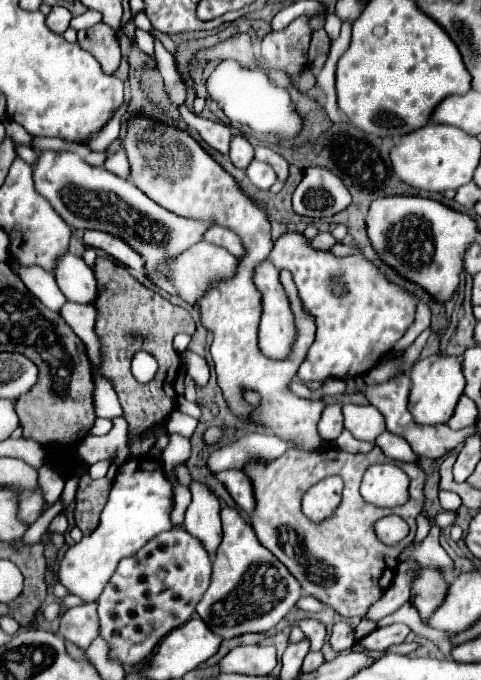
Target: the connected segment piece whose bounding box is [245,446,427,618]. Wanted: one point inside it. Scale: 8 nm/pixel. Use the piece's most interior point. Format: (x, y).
(341, 562)

